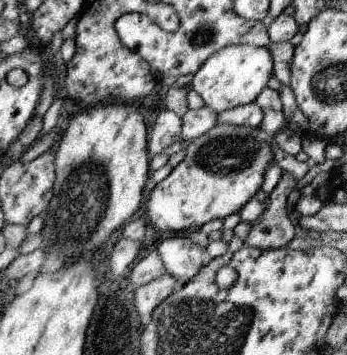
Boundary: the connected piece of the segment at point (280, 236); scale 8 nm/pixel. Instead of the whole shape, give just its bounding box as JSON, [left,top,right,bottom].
[245,170,297,249]

